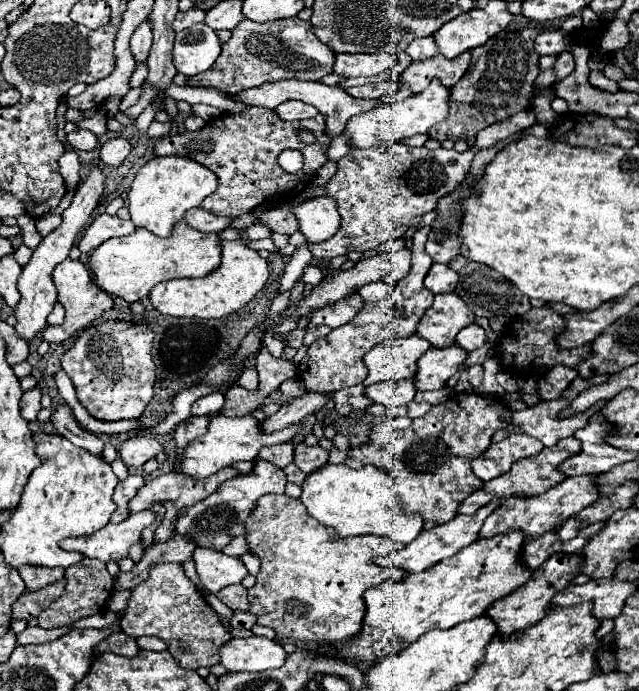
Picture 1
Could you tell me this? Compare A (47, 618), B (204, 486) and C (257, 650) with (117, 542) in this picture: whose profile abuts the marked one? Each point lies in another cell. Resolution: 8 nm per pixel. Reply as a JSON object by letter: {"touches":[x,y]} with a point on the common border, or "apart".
{"A":{"touches":[95,558]},"B":{"touches":[140,510]},"C":"apart"}

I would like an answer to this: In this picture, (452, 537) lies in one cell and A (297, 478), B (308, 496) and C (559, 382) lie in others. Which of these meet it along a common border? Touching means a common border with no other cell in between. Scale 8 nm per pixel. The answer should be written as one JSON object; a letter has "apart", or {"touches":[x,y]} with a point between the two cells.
{"A":"apart","B":{"touches":[414,538]},"C":"apart"}

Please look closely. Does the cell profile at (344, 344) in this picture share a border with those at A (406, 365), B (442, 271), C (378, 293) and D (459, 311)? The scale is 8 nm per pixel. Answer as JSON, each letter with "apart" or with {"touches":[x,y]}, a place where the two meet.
{"A":{"touches":[376,345]},"B":{"touches":[424,284]},"C":{"touches":[380,299]},"D":{"touches":[424,313]}}

